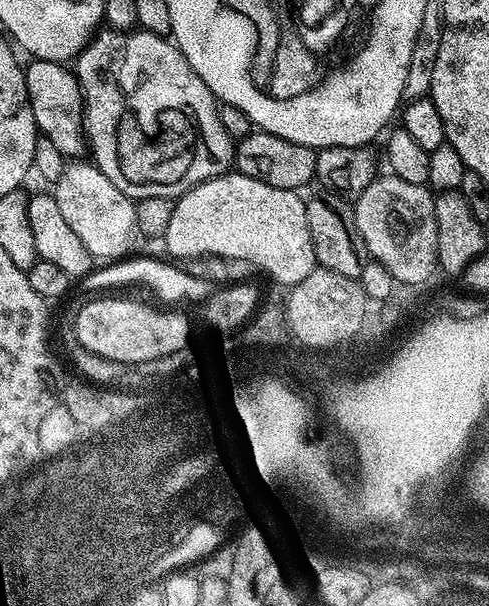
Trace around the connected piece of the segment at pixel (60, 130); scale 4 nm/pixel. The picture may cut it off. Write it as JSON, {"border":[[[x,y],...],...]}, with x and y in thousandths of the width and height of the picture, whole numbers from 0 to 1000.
{"border":[[[67,99],[61,104],[49,111],[51,137],[78,216],[131,257],[162,252],[170,248],[170,170],[155,120],[123,102]]]}

